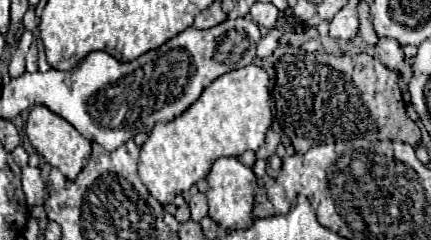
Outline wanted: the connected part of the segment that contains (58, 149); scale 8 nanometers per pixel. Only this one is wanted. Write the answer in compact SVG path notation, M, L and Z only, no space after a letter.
M37 105L31 109L31 115L27 119L27 137L33 143L33 147L37 149L37 153L51 167L57 167L67 179L75 179L91 155L91 141L87 141L71 123L67 123L59 115L51 113L43 105Z

